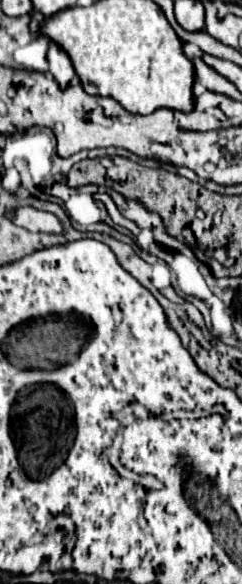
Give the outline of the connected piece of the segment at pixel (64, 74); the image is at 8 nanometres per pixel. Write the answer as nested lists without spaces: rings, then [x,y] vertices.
[[[51,43],[49,51],[47,51],[47,61],[49,61],[49,71],[55,77],[59,89],[67,89],[75,77],[75,69],[71,65],[69,55],[59,45]]]

